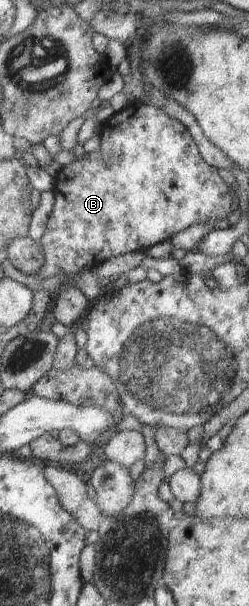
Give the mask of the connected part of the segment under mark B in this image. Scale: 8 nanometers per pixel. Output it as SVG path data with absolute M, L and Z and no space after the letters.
M136 99L124 107L121 111L115 112L109 117L102 125L100 132L100 147L98 150L88 152L79 159L75 159L68 165L62 167L58 173L53 177L52 191L56 196L56 203L53 212L50 214L46 223L46 229L39 242L43 245L43 253L45 254L45 264L34 273L38 279L48 279L48 277L59 276L60 278L70 278L82 273L86 269L94 269L102 265L106 260L116 257L125 253L140 252L172 239L176 233L186 231L188 227L202 223L206 219L226 219L232 213L232 196L228 183L222 179L220 171L213 166L208 165L204 161L204 157L198 151L198 145L194 141L194 137L190 135L190 131L186 129L186 125L172 119L162 111L158 106L151 106L144 103L139 103Z

